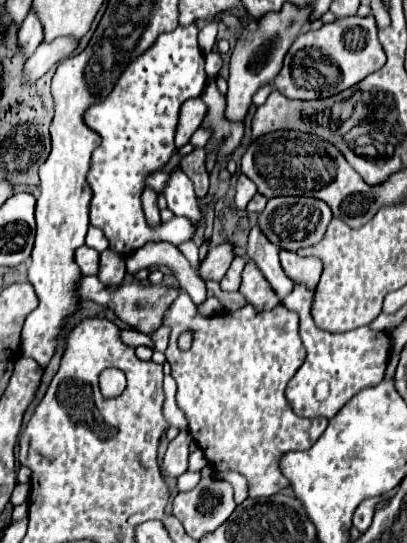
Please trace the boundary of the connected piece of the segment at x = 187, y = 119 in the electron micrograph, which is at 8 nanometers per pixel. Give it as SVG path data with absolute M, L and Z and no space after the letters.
M188 100L186 106L182 106L180 120L178 120L178 130L176 130L176 148L182 148L184 144L190 142L190 136L200 128L204 116L206 116L206 104L198 100Z

